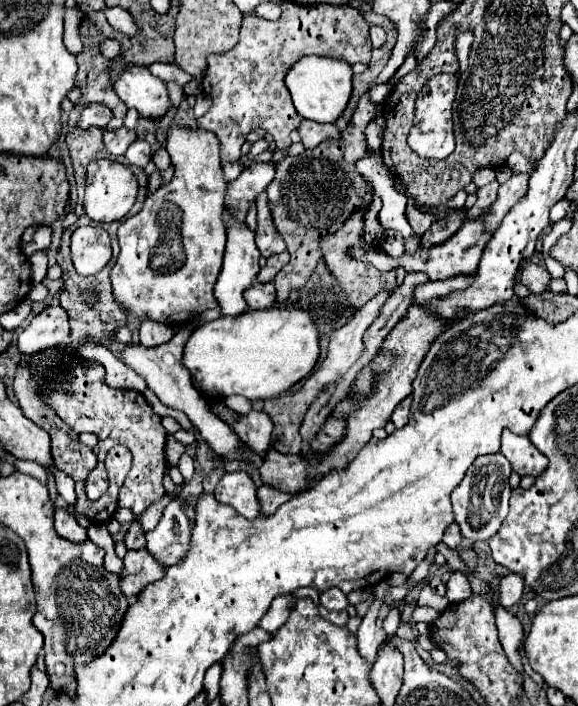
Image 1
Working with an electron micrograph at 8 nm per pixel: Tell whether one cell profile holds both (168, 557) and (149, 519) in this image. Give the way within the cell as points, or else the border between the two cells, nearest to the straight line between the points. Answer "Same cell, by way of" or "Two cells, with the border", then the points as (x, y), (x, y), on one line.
Two cells, with the border (144, 534), (155, 529), (155, 527), (159, 524), (161, 517), (163, 517), (164, 506), (169, 505), (169, 503), (171, 503), (171, 499), (173, 499)

